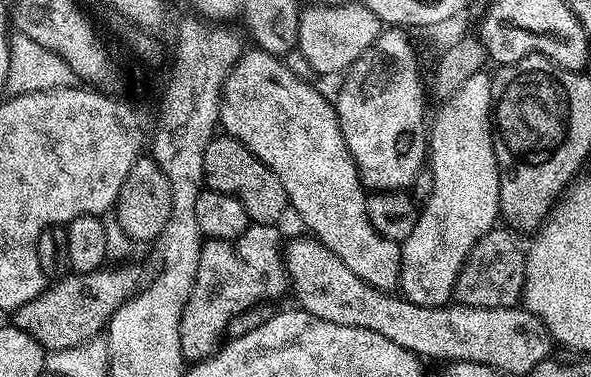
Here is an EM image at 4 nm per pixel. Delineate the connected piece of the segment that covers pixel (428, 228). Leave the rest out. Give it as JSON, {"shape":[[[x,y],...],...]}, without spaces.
{"shape":[[[483,70],[479,74],[471,74],[471,78],[467,78],[467,82],[463,82],[463,86],[459,86],[459,90],[455,90],[455,94],[444,97],[441,109],[437,113],[432,113],[431,127],[427,132],[427,166],[433,171],[433,185],[431,186],[431,194],[423,201],[423,207],[417,212],[417,221],[411,230],[411,234],[406,240],[400,241],[402,266],[400,289],[403,291],[404,297],[409,299],[412,304],[422,306],[440,306],[450,303],[454,299],[453,287],[459,278],[461,268],[465,265],[465,259],[471,254],[471,250],[475,246],[475,242],[479,238],[483,238],[483,234],[487,234],[498,223],[501,207],[499,206],[499,166],[495,158],[495,146],[493,145],[493,134],[495,125],[493,122],[493,110],[495,101],[493,98],[493,77],[488,71]]]}

